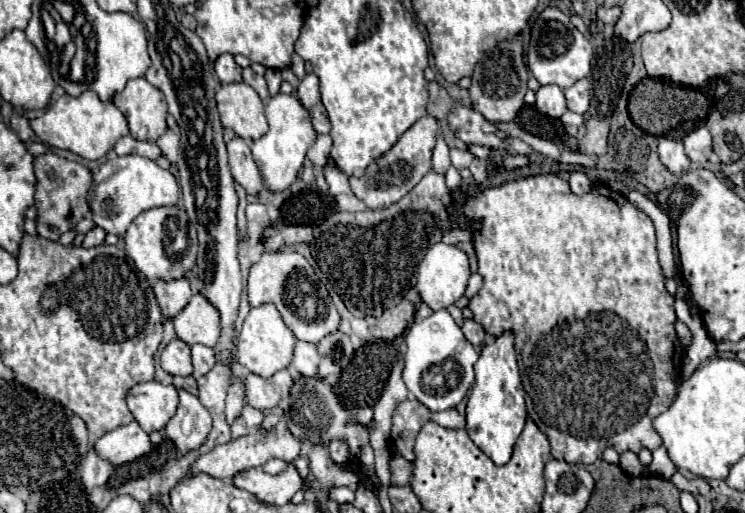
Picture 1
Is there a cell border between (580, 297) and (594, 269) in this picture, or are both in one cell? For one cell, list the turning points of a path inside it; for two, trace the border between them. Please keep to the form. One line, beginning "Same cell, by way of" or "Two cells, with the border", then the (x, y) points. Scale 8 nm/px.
Same cell, by way of (579, 296)

